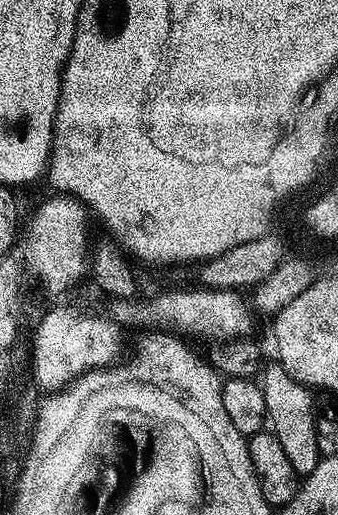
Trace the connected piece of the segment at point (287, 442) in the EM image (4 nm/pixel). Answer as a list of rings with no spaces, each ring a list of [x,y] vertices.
[[[272,364],[264,366],[263,376],[259,381],[263,399],[267,403],[267,425],[275,439],[279,439],[279,444],[287,454],[291,467],[295,467],[298,478],[304,479],[311,471],[315,471],[322,458],[317,443],[317,421],[313,417],[314,394],[305,385],[291,379],[291,375],[283,371],[281,364]]]

